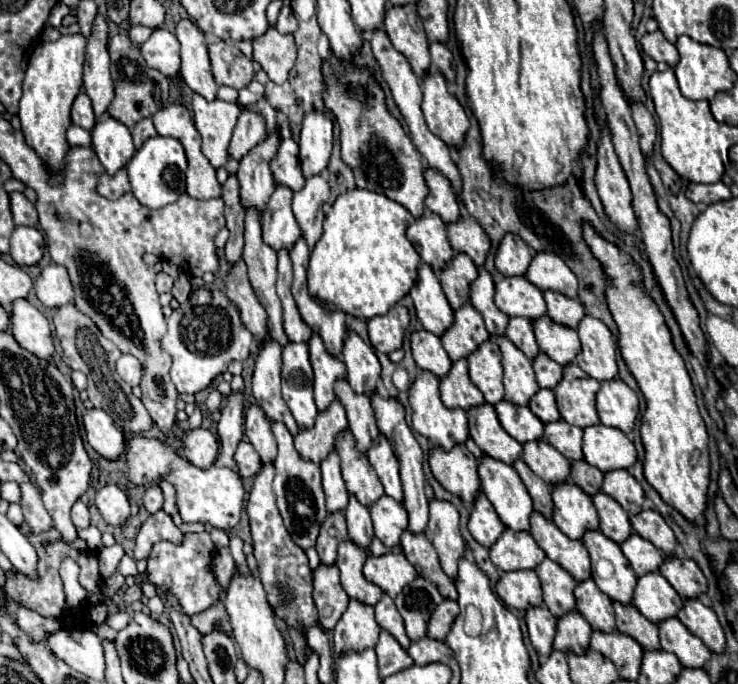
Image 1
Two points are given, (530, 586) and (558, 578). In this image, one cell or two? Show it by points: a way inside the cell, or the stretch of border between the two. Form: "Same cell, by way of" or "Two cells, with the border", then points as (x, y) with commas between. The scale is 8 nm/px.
Two cells, with the border (535, 571), (542, 584), (544, 605)

